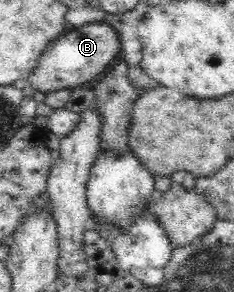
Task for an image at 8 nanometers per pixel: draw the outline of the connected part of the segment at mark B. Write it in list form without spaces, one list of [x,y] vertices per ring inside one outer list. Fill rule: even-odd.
[[[86,24],[71,28],[45,48],[44,54],[37,60],[36,68],[29,74],[28,84],[43,93],[80,88],[86,82],[99,78],[107,69],[106,65],[119,55],[117,32],[109,24]]]

